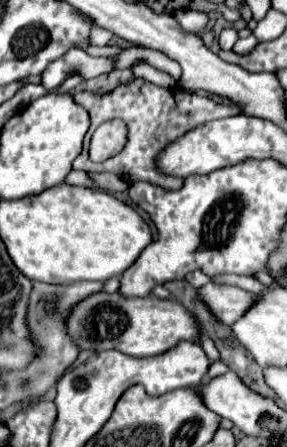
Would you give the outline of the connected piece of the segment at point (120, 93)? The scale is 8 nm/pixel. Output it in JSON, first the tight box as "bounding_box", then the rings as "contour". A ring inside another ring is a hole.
{"bounding_box":[73,78,241,190],"contour":[[[141,78],[115,88],[111,94],[93,94],[93,92],[77,92],[73,94],[73,100],[83,106],[89,116],[91,116],[91,128],[85,134],[85,142],[83,142],[83,152],[81,156],[73,162],[75,170],[85,170],[85,172],[113,172],[121,178],[129,178],[129,184],[133,182],[149,182],[155,186],[161,186],[165,190],[177,190],[181,188],[183,180],[181,178],[173,178],[173,176],[165,176],[161,172],[155,170],[155,156],[157,152],[161,152],[161,148],[165,148],[171,140],[177,140],[179,136],[183,136],[185,132],[193,130],[197,124],[201,122],[209,122],[209,120],[217,120],[217,118],[225,118],[225,116],[235,116],[241,110],[233,104],[217,104],[211,98],[205,96],[197,96],[185,88],[159,88],[151,82],[145,82]],[[111,118],[121,118],[127,128],[129,128],[129,142],[127,146],[113,158],[95,164],[89,160],[89,140],[91,134],[95,132],[95,128]]]}

